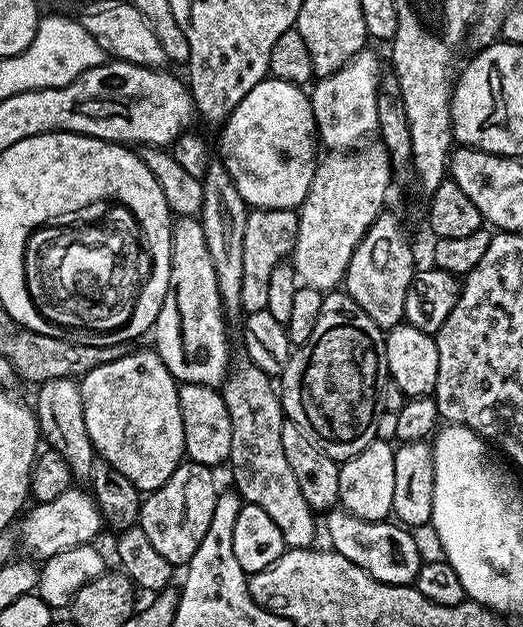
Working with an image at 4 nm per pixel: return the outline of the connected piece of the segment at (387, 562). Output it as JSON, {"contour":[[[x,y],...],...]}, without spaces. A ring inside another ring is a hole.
{"contour":[[[337,507],[323,518],[322,529],[328,532],[327,544],[333,553],[350,559],[366,575],[378,579],[384,585],[412,585],[416,580],[422,564],[420,545],[416,542],[417,534],[409,531],[399,523],[391,520],[367,521],[358,519],[353,513],[348,513],[342,507]]]}

